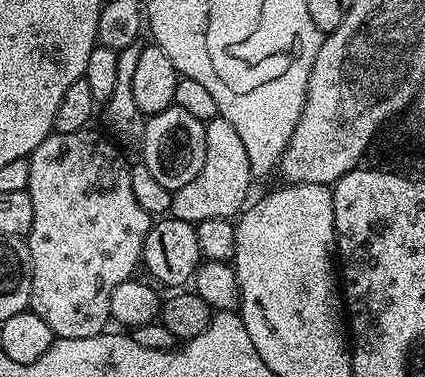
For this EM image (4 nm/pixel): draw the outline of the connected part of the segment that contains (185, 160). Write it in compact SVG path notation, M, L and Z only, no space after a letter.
M171 104L163 111L152 114L144 122L144 133L140 137L140 160L151 171L151 175L163 187L176 191L179 187L187 187L199 170L203 168L203 155L207 151L205 138L205 122L195 119L183 107Z

